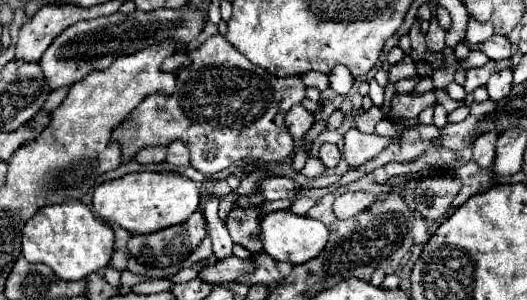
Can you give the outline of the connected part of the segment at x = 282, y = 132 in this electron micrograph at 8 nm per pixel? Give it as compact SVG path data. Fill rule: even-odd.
M221 34L207 38L193 52L165 58L161 70L177 74L175 90L171 94L155 92L151 96L145 96L135 112L125 118L125 124L117 124L113 128L113 142L121 144L123 164L131 162L135 154L147 146L167 146L175 140L183 142L189 148L191 166L203 174L217 174L249 156L259 162L283 162L295 152L295 140L285 126L285 114L291 106L301 104L305 98L305 84L299 76L271 76L269 72L241 56L241 52L237 52Z

